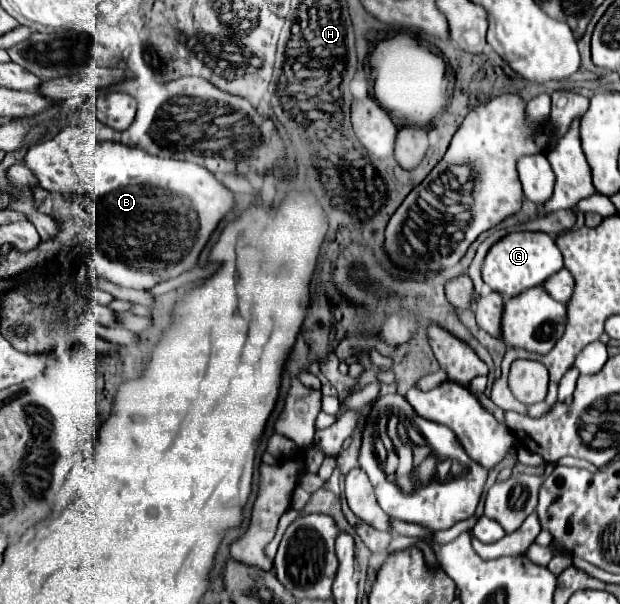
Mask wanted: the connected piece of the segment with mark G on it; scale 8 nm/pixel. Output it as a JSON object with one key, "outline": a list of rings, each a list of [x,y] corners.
{"outline":[[[514,232],[498,240],[488,250],[482,266],[482,278],[494,292],[506,298],[514,298],[532,286],[542,286],[550,276],[562,270],[562,266],[562,252],[558,250],[552,236],[544,232]]]}

